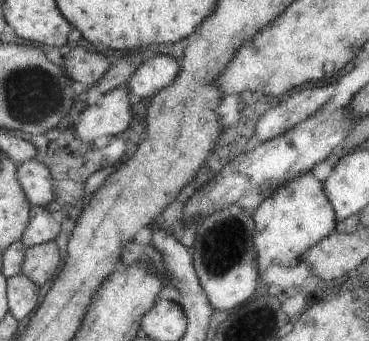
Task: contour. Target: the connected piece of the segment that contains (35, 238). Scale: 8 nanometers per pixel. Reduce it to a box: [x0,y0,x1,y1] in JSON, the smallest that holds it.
[18,206,60,247]

